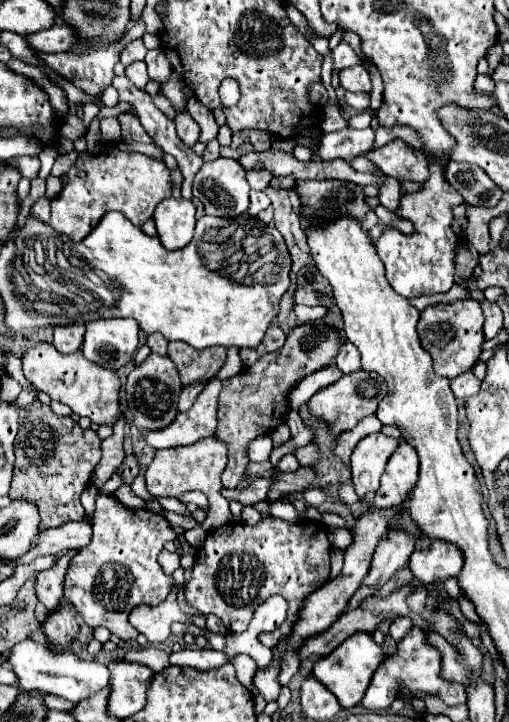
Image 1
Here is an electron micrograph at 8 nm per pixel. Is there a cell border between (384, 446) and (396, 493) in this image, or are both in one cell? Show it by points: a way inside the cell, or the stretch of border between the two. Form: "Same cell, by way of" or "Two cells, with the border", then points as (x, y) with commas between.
Two cells, with the border (375, 493), (377, 492), (377, 489), (380, 487), (381, 477), (384, 473), (386, 464), (388, 463), (390, 456), (396, 451), (399, 440)

